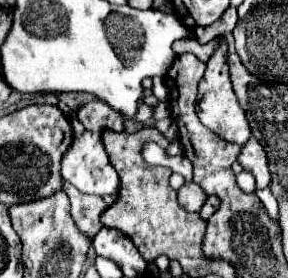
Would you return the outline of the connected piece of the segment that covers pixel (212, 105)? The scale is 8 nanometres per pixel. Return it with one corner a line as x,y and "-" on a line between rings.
224,37
221,39
219,49
213,53
213,57
207,63
207,69
198,86
197,117
199,121
209,127
213,133
217,133
225,141
233,141
237,145
245,145
251,137
251,127
245,117
245,111
239,107
239,101
233,93
231,79
229,79
229,67
225,63
227,53
227,42

